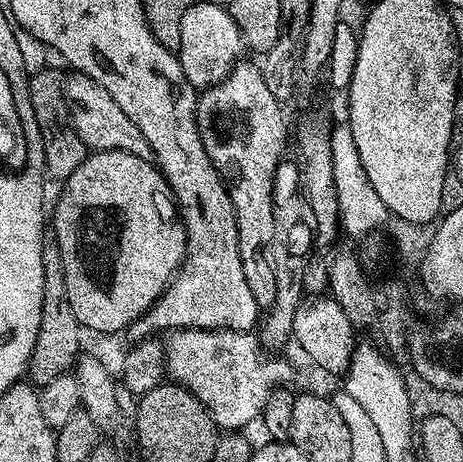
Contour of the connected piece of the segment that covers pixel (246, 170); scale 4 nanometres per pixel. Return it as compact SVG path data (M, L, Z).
M239 62L219 83L204 89L197 97L195 118L199 126L199 138L207 158L215 166L217 173L229 192L235 210L235 226L239 238L239 262L243 262L243 278L247 278L248 289L261 310L269 309L275 302L275 275L267 264L267 252L271 234L274 231L272 214L272 188L276 167L286 155L285 152L285 116L281 113L282 101L267 90L263 74L256 63Z

